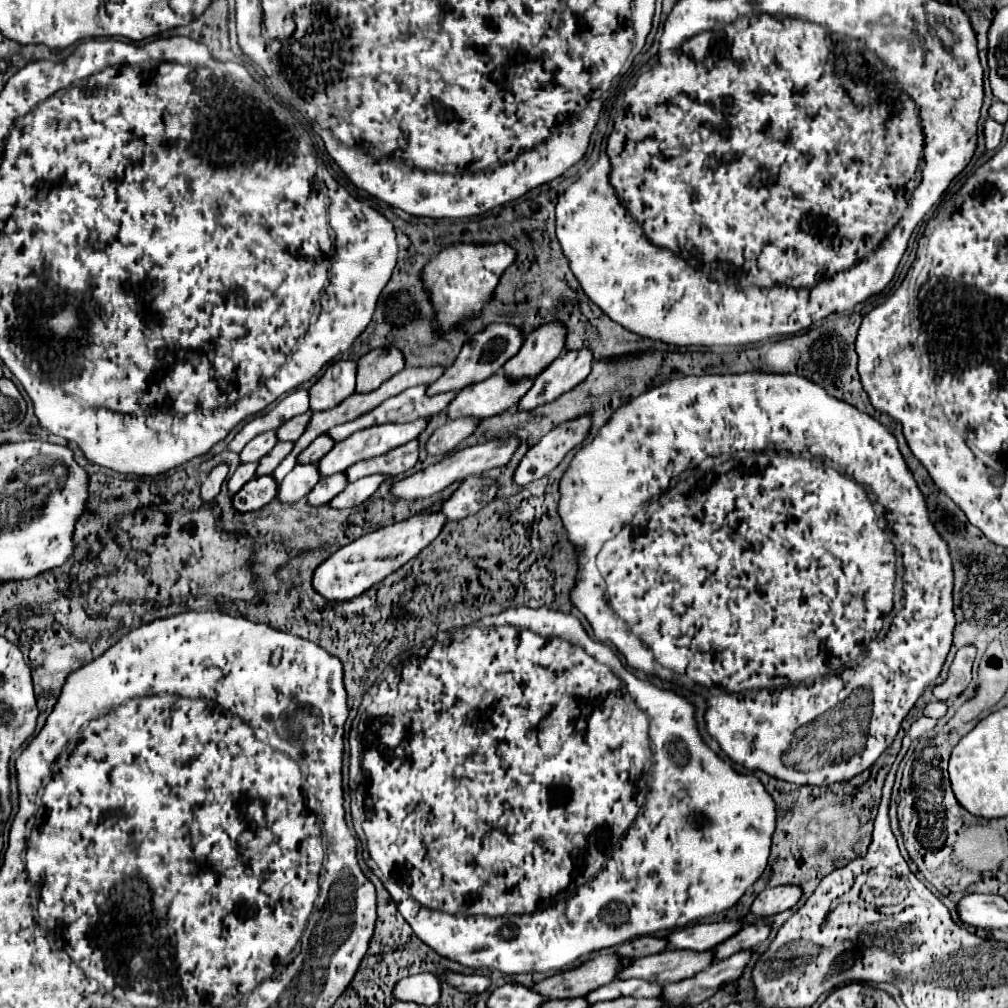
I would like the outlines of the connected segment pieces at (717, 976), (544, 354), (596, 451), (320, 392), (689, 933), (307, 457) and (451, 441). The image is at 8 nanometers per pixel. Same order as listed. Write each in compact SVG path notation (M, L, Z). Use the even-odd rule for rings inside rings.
M750 949L738 951L732 957L714 963L712 967L708 967L706 971L700 971L694 977L688 977L680 983L666 985L664 997L672 997L672 1001L676 1001L676 1005L692 1005L694 1007L694 1005L710 999L716 991L720 991L730 981L740 979L750 957L752 957Z
M550 321L536 327L524 341L520 353L504 365L506 375L510 379L522 377L536 377L544 371L562 351L566 345L568 329L562 321Z
M768 373L682 377L682 379L672 379L672 381L664 383L662 387L656 387L640 397L634 397L628 401L628 405L620 407L612 415L610 423L604 425L600 429L600 433L588 445L584 445L576 453L576 457L572 459L568 471L564 473L564 477L560 481L560 495L562 497L558 503L558 513L562 517L562 523L566 527L570 541L580 549L578 583L572 589L574 607L578 607L580 613L584 613L584 617L590 621L594 635L598 639L608 639L610 643L614 643L620 649L620 653L624 653L630 667L632 667L632 661L644 659L646 651L652 649L656 661L660 665L668 667L670 671L684 673L686 677L690 677L692 681L696 681L700 685L706 685L706 687L716 685L716 687L724 689L726 693L712 693L712 697L708 700L706 727L708 727L708 733L720 743L722 751L734 763L740 763L746 769L764 771L772 777L778 777L778 779L784 779L784 781L796 783L796 785L830 785L830 783L846 781L846 779L862 773L894 741L894 737L900 729L900 723L904 721L908 711L914 707L914 703L918 701L924 687L938 677L938 673L944 665L944 659L950 651L952 629L954 629L956 621L954 621L954 613L952 613L954 575L952 575L952 561L950 561L948 545L944 545L944 541L940 539L936 529L932 529L932 523L928 521L924 497L898 451L894 435L886 427L882 427L878 421L860 413L852 405L836 401L834 397L828 397L828 393L824 393L824 389L820 389L818 385L812 385L812 381L808 381L804 377L768 375ZM684 471L686 471L688 479L682 481L680 485L676 485L676 489L670 489L672 477L678 479ZM860 483L868 485L868 489L874 493L874 497L878 501L882 501L882 505L886 505L886 508L882 507L882 511L885 511L879 518L880 527L876 525L878 517L874 513L872 501L868 501L866 487ZM626 525L632 525L632 527L628 531L622 531ZM880 528L890 529L894 545L896 545L898 553L902 555L902 567L904 567L904 597L902 597L904 609L898 611L896 617L892 617L886 631L882 627L884 627L884 615L892 611L896 549L892 549L892 545L888 545L888 537L884 537L884 533L880 533ZM632 631L650 649L646 645L642 645L640 639L634 639ZM862 689L872 691L872 721L868 723L866 739L864 739L864 711L862 711L864 701L858 701L858 695Z
M336 361L326 369L326 373L310 387L312 411L326 411L342 403L354 393L356 387L356 363Z
M718 921L718 923L696 923L684 929L676 929L668 935L668 947L708 951L734 937L744 927L742 921Z
M320 435L316 441L312 441L312 445L308 449L304 449L304 453L300 453L300 461L298 463L318 463L326 453L328 449L334 447L334 439L328 435Z
M462 417L446 421L440 429L434 431L434 435L428 439L428 453L430 455L446 455L450 453L460 441L470 437L480 425L478 417Z

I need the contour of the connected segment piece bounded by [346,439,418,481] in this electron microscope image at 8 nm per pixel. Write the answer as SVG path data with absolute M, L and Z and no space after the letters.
M414 439L406 445L400 445L384 455L364 459L364 461L352 465L350 469L346 469L346 473L348 473L348 481L358 481L362 477L376 475L376 473L396 477L396 475L412 469L416 463L418 463L418 439Z

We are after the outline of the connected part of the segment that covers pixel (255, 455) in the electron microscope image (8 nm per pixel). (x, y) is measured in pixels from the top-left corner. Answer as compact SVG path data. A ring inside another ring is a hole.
M266 431L260 433L258 437L254 437L240 453L242 463L250 463L250 461L260 461L264 455L268 455L272 451L272 447L278 443L276 431Z

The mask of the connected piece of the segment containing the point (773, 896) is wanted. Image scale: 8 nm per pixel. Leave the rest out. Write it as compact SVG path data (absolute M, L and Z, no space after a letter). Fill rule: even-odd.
M780 885L774 889L766 889L752 903L752 913L762 917L778 915L786 909L792 909L800 901L800 897L802 889L798 885Z

